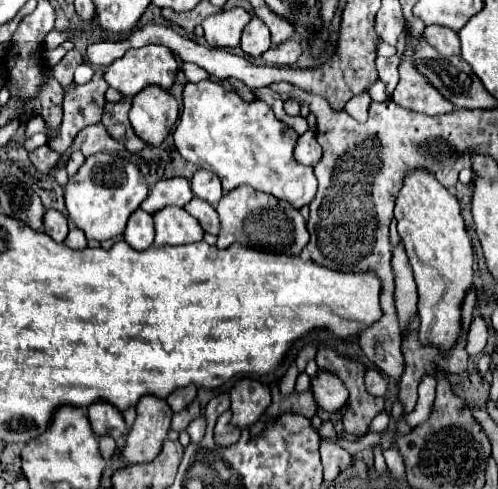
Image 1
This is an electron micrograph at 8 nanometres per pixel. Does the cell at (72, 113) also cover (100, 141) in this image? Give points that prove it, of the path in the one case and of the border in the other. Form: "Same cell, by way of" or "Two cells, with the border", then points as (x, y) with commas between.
Two cells, with the border (60, 156), (67, 152), (67, 149), (73, 144), (75, 137), (82, 130), (88, 128), (89, 125), (96, 125), (102, 122)

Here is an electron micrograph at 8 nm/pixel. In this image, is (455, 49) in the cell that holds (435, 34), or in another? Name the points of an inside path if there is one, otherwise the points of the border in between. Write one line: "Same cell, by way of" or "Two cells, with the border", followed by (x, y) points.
Same cell, by way of (447, 49)

